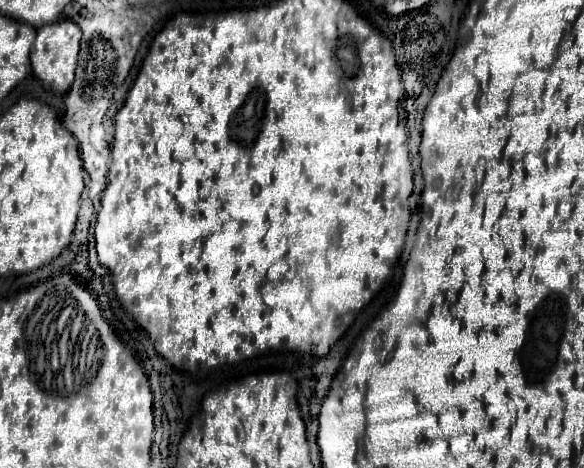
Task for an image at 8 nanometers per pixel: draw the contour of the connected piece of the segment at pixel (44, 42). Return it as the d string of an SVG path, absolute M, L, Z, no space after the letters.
M68 17L56 21L56 23L48 23L48 25L38 29L30 61L32 61L34 75L46 87L52 87L58 93L64 93L70 89L70 85L74 81L74 69L76 69L76 59L78 59L78 51L80 51L80 39L82 39L82 31L78 29L78 23L68 19Z

